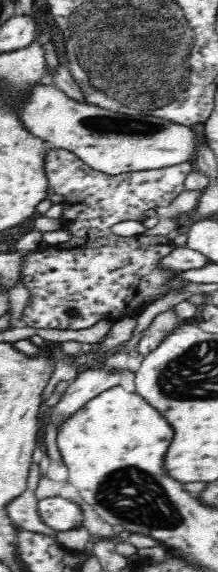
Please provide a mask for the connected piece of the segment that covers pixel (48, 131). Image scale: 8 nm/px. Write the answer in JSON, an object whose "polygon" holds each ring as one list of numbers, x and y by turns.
{"polygon":[[51,83,38,86,31,93,29,103,23,105,21,117,37,137,53,141,55,147,72,152,89,167,107,175,177,165,195,155,197,136,190,126,175,125,144,114,125,117,93,104,81,104]]}

